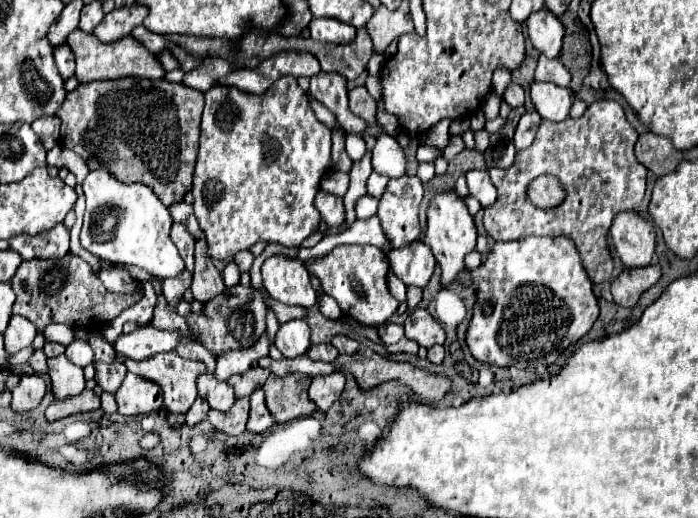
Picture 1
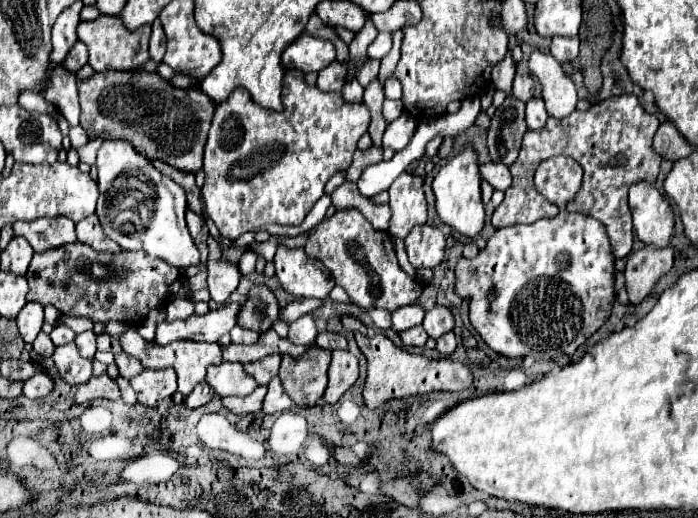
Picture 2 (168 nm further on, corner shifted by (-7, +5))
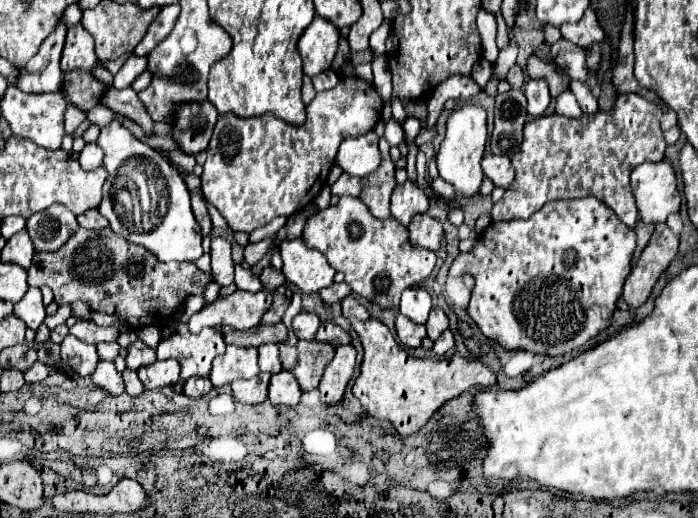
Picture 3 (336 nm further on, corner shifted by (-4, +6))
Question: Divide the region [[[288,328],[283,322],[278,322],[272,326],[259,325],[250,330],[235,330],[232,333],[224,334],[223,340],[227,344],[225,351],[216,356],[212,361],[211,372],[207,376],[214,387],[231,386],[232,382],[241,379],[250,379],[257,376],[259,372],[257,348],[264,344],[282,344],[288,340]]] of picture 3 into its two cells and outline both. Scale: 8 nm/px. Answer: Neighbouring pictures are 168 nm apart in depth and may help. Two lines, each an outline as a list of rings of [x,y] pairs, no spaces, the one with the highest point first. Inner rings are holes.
[[[283,322],[272,326],[259,325],[250,330],[235,330],[224,334],[223,340],[227,345],[240,346],[241,348],[259,348],[264,344],[282,344],[288,340],[288,328]]]
[[[227,345],[225,351],[212,361],[211,372],[207,376],[214,387],[231,386],[232,382],[250,379],[259,372],[256,348],[241,348]]]

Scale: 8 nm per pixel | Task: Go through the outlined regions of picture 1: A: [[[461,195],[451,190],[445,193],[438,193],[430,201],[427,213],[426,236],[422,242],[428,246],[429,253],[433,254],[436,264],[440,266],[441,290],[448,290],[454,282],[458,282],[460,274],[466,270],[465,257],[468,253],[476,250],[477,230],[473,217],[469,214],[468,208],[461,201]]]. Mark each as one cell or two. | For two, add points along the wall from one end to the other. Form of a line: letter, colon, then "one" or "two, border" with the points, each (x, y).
A: one

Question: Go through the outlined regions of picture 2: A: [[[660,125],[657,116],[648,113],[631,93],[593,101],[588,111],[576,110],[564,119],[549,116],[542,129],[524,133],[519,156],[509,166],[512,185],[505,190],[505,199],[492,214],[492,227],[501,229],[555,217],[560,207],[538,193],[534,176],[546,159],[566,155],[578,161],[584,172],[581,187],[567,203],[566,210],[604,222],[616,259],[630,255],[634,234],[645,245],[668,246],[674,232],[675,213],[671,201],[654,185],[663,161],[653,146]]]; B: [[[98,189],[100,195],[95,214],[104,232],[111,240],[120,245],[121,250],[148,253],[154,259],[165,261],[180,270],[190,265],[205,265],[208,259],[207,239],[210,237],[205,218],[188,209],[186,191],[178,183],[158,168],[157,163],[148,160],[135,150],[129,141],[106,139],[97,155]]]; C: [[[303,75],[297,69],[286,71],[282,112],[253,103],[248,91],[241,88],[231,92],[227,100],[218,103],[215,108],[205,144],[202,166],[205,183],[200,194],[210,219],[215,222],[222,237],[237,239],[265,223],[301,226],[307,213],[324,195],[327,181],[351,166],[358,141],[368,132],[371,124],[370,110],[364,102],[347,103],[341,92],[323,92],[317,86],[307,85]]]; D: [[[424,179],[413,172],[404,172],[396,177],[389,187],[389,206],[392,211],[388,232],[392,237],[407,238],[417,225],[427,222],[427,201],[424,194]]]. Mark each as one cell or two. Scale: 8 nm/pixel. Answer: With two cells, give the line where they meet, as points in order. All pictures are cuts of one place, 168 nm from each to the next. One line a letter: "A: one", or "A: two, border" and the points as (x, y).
A: two, border (654, 183), (638, 180), (627, 191), (627, 204), (631, 213), (634, 233)
B: two, border (188, 209), (185, 212), (186, 227), (198, 250), (201, 262)
C: one
D: one

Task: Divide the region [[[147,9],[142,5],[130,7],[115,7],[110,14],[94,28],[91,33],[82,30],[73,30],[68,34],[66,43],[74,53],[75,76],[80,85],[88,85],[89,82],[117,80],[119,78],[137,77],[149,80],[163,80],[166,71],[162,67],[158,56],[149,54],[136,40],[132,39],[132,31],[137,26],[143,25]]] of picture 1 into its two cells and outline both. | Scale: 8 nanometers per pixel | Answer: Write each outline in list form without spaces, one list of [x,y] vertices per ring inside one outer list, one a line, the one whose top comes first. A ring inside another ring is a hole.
[[[142,5],[115,7],[110,14],[104,15],[103,20],[91,34],[97,41],[104,42],[104,44],[116,42],[131,35],[137,26],[143,25],[147,15],[148,11]]]
[[[77,29],[68,34],[66,43],[74,53],[75,76],[80,85],[127,77],[148,78],[152,81],[165,78],[166,71],[159,57],[149,54],[138,41],[132,39],[132,35],[104,44],[104,42],[97,41],[93,34]]]

